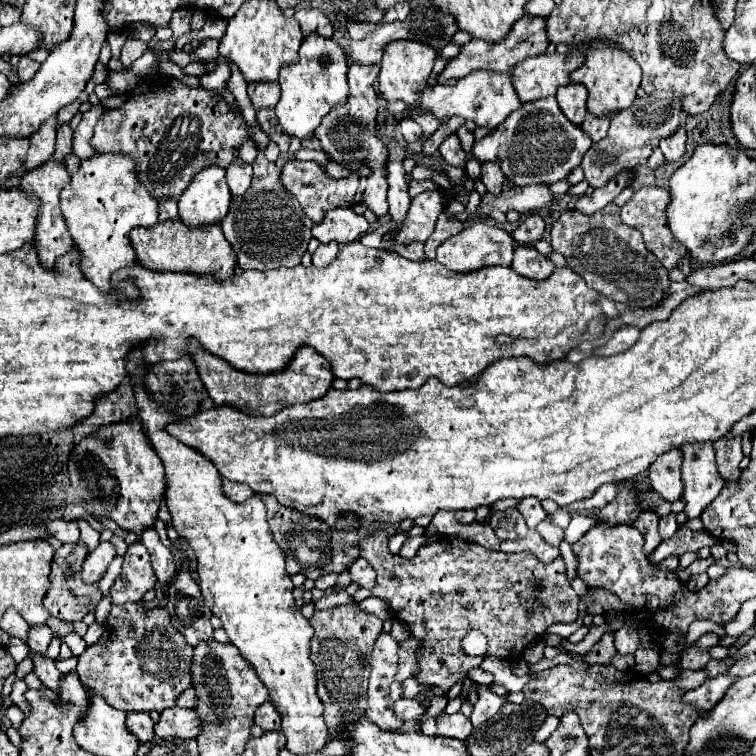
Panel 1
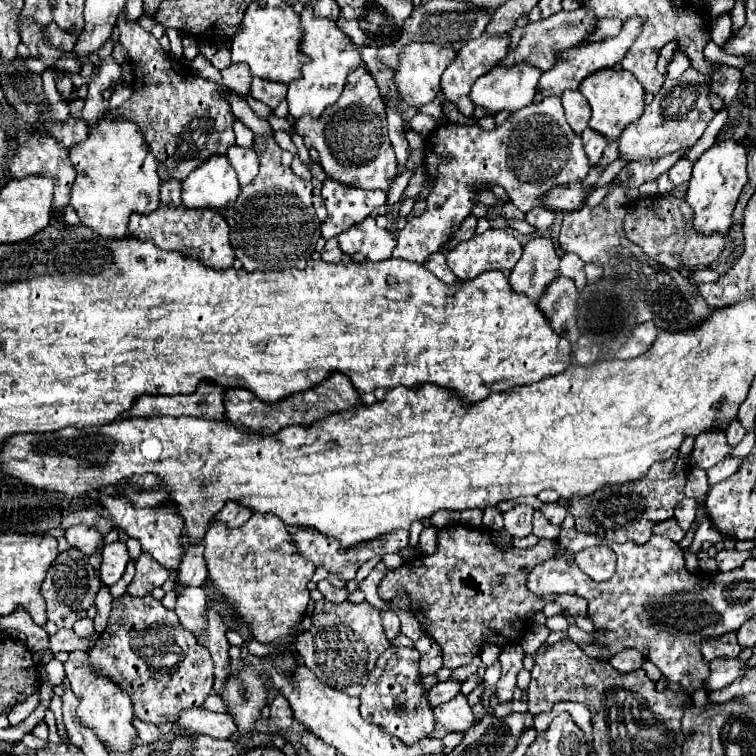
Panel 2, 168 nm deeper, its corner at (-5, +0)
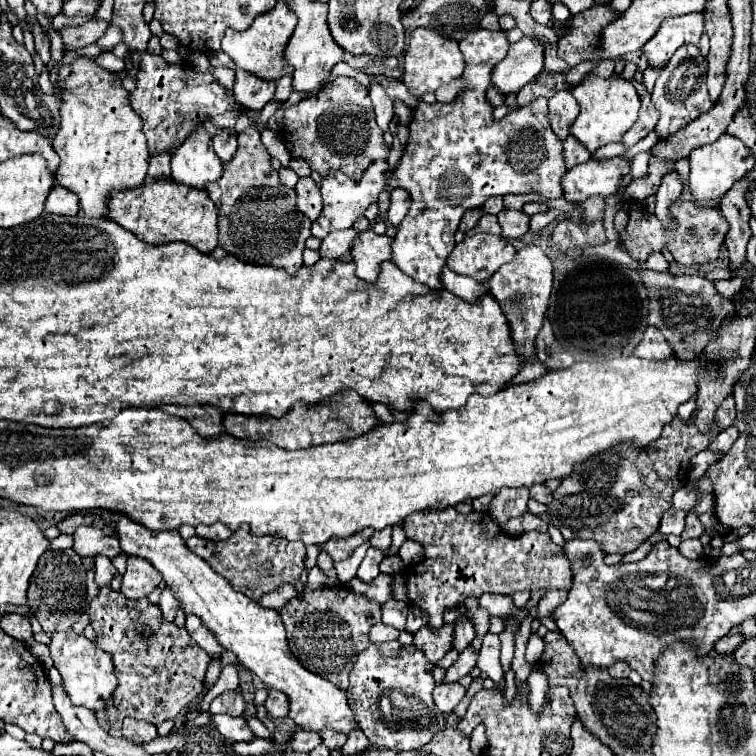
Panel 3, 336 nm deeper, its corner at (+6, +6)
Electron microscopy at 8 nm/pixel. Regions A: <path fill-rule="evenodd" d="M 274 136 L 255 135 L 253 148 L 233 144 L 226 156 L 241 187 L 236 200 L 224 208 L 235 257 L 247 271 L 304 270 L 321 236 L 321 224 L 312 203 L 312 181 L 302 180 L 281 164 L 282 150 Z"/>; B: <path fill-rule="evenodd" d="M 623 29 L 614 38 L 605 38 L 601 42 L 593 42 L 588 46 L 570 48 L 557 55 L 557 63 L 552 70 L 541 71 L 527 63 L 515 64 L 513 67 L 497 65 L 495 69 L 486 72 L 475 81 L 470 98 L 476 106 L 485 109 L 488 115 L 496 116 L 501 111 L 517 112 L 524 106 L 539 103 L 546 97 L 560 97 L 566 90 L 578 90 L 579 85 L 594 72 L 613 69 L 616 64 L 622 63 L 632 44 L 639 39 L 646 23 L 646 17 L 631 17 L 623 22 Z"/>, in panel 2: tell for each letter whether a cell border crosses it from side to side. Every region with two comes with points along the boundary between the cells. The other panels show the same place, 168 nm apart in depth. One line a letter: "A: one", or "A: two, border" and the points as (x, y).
A: two, border (253, 148), (258, 161), (258, 170), (254, 178), (242, 187)
B: two, border (543, 71), (538, 79), (533, 97), (534, 102)

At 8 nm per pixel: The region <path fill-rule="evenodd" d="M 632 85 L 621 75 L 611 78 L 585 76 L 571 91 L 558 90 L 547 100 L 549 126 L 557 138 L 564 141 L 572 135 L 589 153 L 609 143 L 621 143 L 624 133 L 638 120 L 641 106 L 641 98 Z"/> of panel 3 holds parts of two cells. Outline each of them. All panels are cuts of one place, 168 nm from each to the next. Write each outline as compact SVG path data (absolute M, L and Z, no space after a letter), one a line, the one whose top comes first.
M590 75L572 88L573 97L579 105L579 114L569 130L569 135L580 141L589 153L595 153L596 149L609 143L621 143L624 133L638 120L641 98L632 85L621 75L611 78Z
M558 90L547 100L547 108L550 113L549 126L557 138L564 141L569 136L569 130L579 114L576 98L573 97L572 91Z

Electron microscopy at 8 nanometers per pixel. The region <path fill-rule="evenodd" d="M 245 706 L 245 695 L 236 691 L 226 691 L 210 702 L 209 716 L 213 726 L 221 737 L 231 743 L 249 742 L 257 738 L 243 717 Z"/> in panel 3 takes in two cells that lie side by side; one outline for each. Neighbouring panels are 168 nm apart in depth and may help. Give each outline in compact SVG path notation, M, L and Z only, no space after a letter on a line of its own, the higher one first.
M224 692L210 702L209 714L229 714L230 716L243 716L245 712L245 695L243 693Z
M209 714L213 726L221 734L221 737L233 742L254 741L255 734L247 725L243 716L230 716L229 714Z

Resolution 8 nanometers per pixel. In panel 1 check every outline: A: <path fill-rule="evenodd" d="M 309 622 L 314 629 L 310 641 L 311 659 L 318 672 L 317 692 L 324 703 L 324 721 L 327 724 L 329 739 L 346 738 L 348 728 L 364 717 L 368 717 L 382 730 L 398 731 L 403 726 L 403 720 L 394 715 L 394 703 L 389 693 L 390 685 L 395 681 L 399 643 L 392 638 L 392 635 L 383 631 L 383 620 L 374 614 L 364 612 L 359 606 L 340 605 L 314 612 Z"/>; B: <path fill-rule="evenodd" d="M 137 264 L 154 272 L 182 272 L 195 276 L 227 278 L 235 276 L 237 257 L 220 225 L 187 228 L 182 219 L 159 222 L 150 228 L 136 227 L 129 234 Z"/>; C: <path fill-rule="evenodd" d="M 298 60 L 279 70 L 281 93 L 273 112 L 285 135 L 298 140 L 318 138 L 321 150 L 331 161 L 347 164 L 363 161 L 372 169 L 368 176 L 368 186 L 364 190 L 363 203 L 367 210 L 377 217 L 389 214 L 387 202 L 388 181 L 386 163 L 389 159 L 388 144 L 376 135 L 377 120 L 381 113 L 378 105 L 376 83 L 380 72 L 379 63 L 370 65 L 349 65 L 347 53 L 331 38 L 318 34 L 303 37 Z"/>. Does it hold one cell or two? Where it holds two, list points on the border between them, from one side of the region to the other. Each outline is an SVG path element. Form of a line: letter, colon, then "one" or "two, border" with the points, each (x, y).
A: two, border (383, 631), (377, 635), (368, 658), (370, 672), (366, 689), (366, 716)
B: one
C: two, border (349, 65), (346, 71), (348, 93), (345, 102), (333, 107), (321, 119), (315, 136)

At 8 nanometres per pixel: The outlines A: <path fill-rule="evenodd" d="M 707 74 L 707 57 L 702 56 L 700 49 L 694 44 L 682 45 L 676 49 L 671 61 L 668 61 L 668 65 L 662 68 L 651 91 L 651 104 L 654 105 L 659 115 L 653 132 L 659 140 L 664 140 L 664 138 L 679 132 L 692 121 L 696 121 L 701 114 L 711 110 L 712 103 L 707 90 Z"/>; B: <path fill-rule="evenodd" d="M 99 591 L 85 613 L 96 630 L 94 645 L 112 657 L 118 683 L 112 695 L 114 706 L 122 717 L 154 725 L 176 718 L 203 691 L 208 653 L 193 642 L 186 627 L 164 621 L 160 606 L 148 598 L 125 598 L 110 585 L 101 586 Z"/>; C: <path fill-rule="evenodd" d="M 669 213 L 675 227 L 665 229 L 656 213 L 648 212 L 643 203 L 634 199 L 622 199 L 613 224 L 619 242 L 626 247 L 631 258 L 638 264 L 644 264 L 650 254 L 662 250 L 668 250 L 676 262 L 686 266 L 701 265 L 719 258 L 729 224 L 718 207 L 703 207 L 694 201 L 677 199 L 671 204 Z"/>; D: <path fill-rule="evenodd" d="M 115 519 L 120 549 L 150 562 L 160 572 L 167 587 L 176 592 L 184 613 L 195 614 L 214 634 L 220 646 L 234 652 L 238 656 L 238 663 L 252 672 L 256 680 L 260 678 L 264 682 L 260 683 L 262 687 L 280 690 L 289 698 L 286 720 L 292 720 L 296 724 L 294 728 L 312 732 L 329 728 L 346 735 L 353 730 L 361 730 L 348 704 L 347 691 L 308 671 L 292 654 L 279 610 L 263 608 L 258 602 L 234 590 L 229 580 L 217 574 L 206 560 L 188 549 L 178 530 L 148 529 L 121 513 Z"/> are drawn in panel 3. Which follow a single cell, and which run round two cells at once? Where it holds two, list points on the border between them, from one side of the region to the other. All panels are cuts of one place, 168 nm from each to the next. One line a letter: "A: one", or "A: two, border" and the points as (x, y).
A: one
B: one
C: one
D: one

